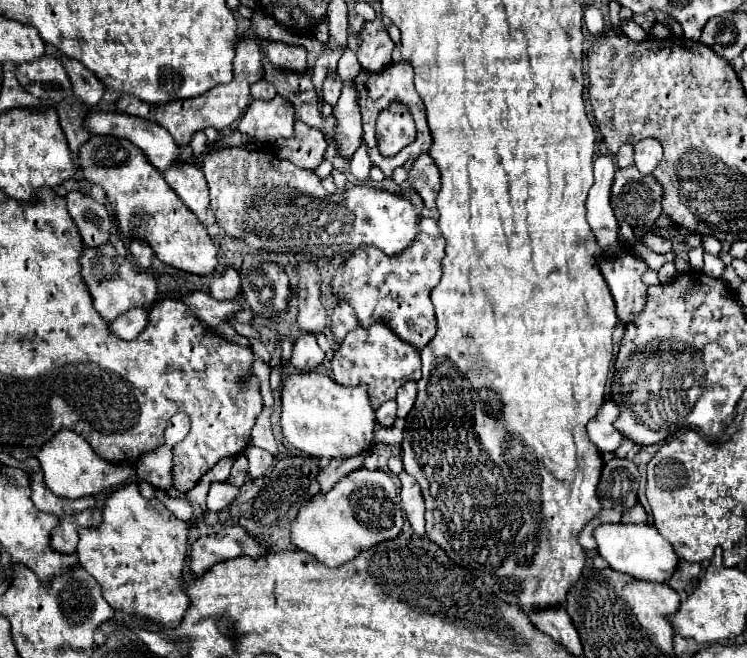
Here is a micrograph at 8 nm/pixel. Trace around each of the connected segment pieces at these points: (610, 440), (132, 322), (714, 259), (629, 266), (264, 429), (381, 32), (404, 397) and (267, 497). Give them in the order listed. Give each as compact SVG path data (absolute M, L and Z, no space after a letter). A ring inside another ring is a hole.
M607 399L605 405L601 407L601 413L597 413L597 417L593 421L589 421L587 425L587 433L589 439L597 445L597 449L601 453L605 451L615 451L621 441L625 439L617 429L615 429L615 421L619 417L619 405L615 403L615 399Z
M137 307L137 309L129 309L125 317L119 317L117 321L109 323L109 327L117 337L131 341L145 331L147 323L149 323L149 311L143 307Z
M704 253L703 273L709 277L720 278L724 272L725 265L723 261L715 255Z
M623 247L615 255L599 255L597 267L615 299L619 321L629 325L645 307L647 285L641 277L649 265L631 247Z
M264 406L252 429L250 444L276 456L278 454L278 446L271 429L271 414L272 409Z
M381 19L367 21L363 25L357 41L359 41L357 59L365 71L377 73L391 63L391 53L393 53L395 45Z
M411 381L409 385L403 385L395 397L397 401L397 417L405 419L409 409L413 407L413 401L415 401L415 395L417 395L417 385Z
M285 457L275 463L275 467L267 473L267 477L261 479L245 479L245 483L239 487L239 495L227 505L223 511L217 511L213 517L217 519L215 523L219 525L233 525L241 523L241 527L247 527L261 539L265 539L271 545L271 551L287 551L293 549L289 541L289 531L291 523L297 517L297 511L305 505L305 493L309 485L317 479L321 471L321 465L313 457ZM283 537L283 547L279 547Z

